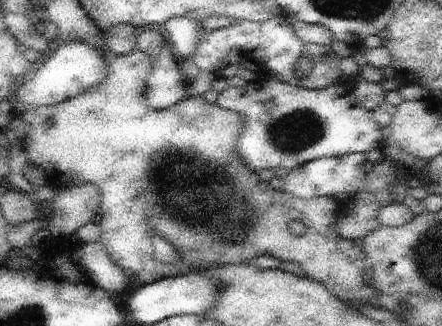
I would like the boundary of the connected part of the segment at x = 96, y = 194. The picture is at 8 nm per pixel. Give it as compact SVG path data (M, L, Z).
M94 184L62 188L54 200L52 238L72 236L80 227L94 220L100 212L100 190Z

